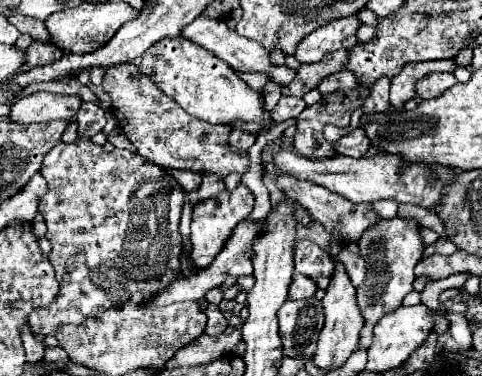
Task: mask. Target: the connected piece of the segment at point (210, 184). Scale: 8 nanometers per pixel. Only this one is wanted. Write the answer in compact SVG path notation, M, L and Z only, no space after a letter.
M213 175L213 177L205 177L205 185L201 185L197 191L199 191L201 199L209 199L209 197L217 195L223 189L225 189L225 183L221 181L221 177Z

